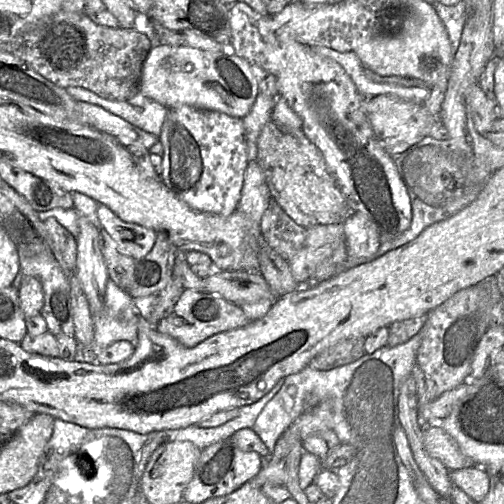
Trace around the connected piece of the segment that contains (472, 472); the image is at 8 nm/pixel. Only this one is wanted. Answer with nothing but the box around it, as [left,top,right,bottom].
[449,467,490,503]

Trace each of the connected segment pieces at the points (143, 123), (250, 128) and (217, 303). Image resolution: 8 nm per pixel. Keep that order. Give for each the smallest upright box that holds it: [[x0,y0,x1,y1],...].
[[66,87,168,136],[242,92,277,160],[156,289,251,347]]

